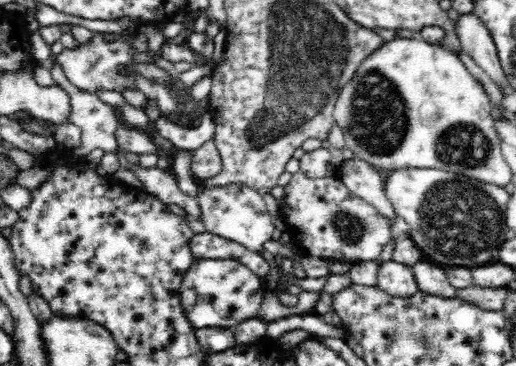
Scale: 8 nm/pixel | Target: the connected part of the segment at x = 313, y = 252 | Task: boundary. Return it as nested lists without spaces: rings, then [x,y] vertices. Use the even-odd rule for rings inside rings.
[[[300,171],[296,174],[292,175],[292,179],[290,183],[284,186],[284,190],[286,192],[283,201],[280,203],[280,215],[281,220],[285,222],[287,225],[287,233],[290,235],[291,242],[294,246],[297,246],[298,249],[302,250],[305,254],[305,257],[308,258],[321,258],[326,259],[327,261],[337,261],[337,262],[371,262],[373,260],[377,260],[379,256],[381,256],[381,252],[383,252],[383,248],[387,242],[392,239],[391,234],[391,225],[392,222],[389,218],[386,218],[381,214],[373,204],[367,202],[365,199],[359,198],[355,196],[343,181],[338,178],[307,178]]]

